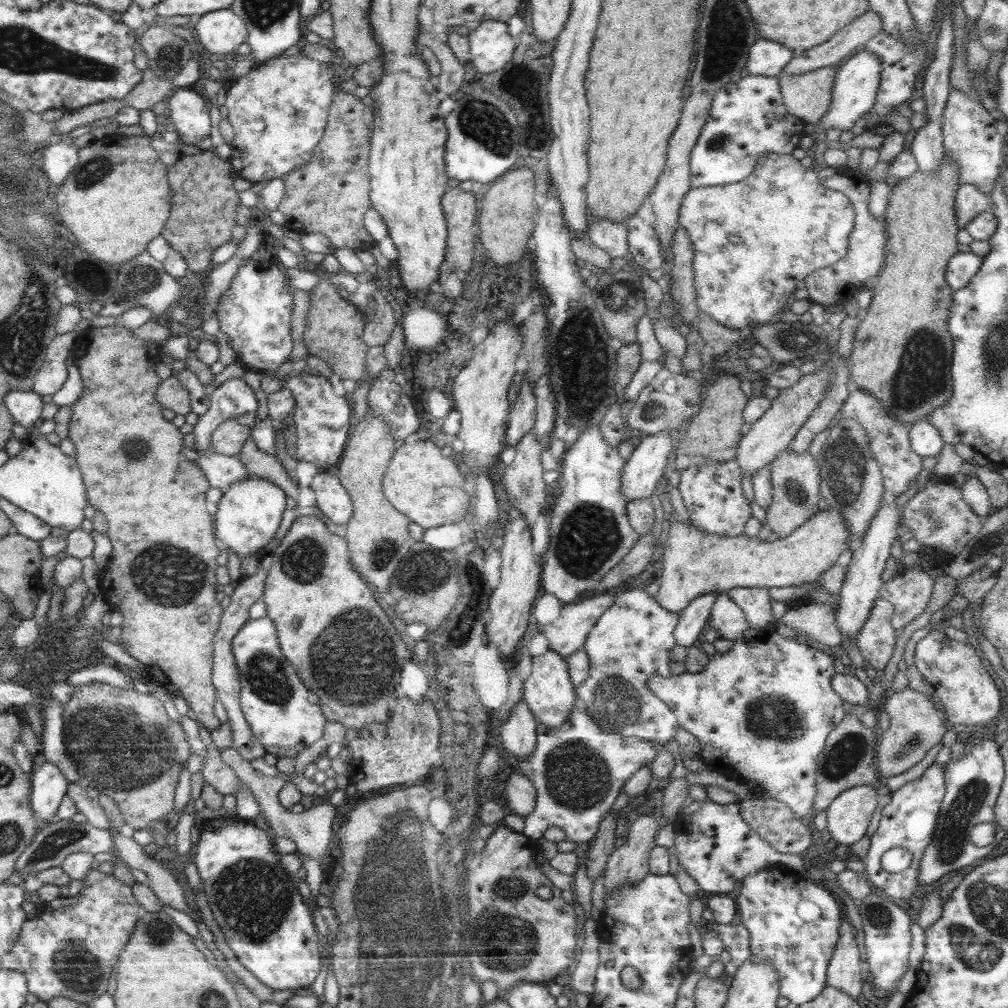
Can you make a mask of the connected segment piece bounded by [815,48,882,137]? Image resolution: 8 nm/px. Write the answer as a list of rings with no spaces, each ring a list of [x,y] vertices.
[[[866,48],[852,54],[837,67],[830,107],[821,122],[815,124],[817,132],[815,137],[823,136],[823,133],[831,128],[850,131],[852,126],[856,124],[856,120],[869,112],[876,100],[880,84],[880,71],[882,71],[880,58]]]

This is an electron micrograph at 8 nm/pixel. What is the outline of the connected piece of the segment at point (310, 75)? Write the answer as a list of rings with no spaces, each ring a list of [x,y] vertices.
[[[298,53],[284,58],[276,57],[266,63],[257,63],[246,75],[232,81],[224,106],[228,110],[227,117],[235,135],[231,142],[230,165],[239,178],[245,178],[252,183],[281,178],[298,166],[310,162],[324,135],[337,89],[332,82],[337,71],[332,67],[332,62],[322,63]]]

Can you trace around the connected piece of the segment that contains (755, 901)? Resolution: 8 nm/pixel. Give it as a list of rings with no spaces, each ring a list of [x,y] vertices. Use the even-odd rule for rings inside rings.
[[[772,863],[755,874],[748,876],[743,882],[736,897],[738,911],[750,934],[749,950],[751,956],[766,965],[772,966],[780,980],[780,997],[788,998],[788,1002],[800,1006],[814,1000],[826,988],[827,968],[832,959],[836,944],[840,936],[839,928],[842,924],[844,907],[832,890],[825,883],[813,884],[792,871],[782,863]],[[801,900],[810,900],[820,907],[821,914],[817,921],[806,922],[796,912],[796,906]]]

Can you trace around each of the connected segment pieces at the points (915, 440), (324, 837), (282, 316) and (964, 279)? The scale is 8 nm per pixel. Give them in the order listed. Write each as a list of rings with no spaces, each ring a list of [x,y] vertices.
[[[925,419],[916,420],[910,424],[909,438],[912,450],[922,458],[938,456],[944,446],[940,432]]]
[[[234,747],[222,749],[221,759],[234,770],[239,780],[246,783],[246,786],[252,791],[260,806],[261,816],[270,828],[271,836],[290,838],[296,844],[297,852],[321,861],[331,841],[331,824],[334,824],[334,818],[336,818],[335,806],[327,802],[314,806],[305,812],[289,812],[288,809],[280,805],[278,794],[286,783],[293,782],[293,777],[296,774],[292,774],[292,776],[285,774],[283,777],[260,776],[256,773],[257,770],[250,765],[250,761],[242,758]]]
[[[252,258],[244,262],[238,269],[230,288],[219,299],[216,316],[220,324],[220,331],[230,336],[232,349],[237,354],[236,361],[242,361],[246,371],[270,370],[275,372],[282,364],[288,361],[293,349],[291,338],[291,315],[294,304],[292,292],[287,286],[287,278],[278,266],[261,266],[258,258]]]
[[[962,251],[954,254],[946,266],[946,282],[953,291],[964,288],[980,270],[982,257],[973,252]]]

